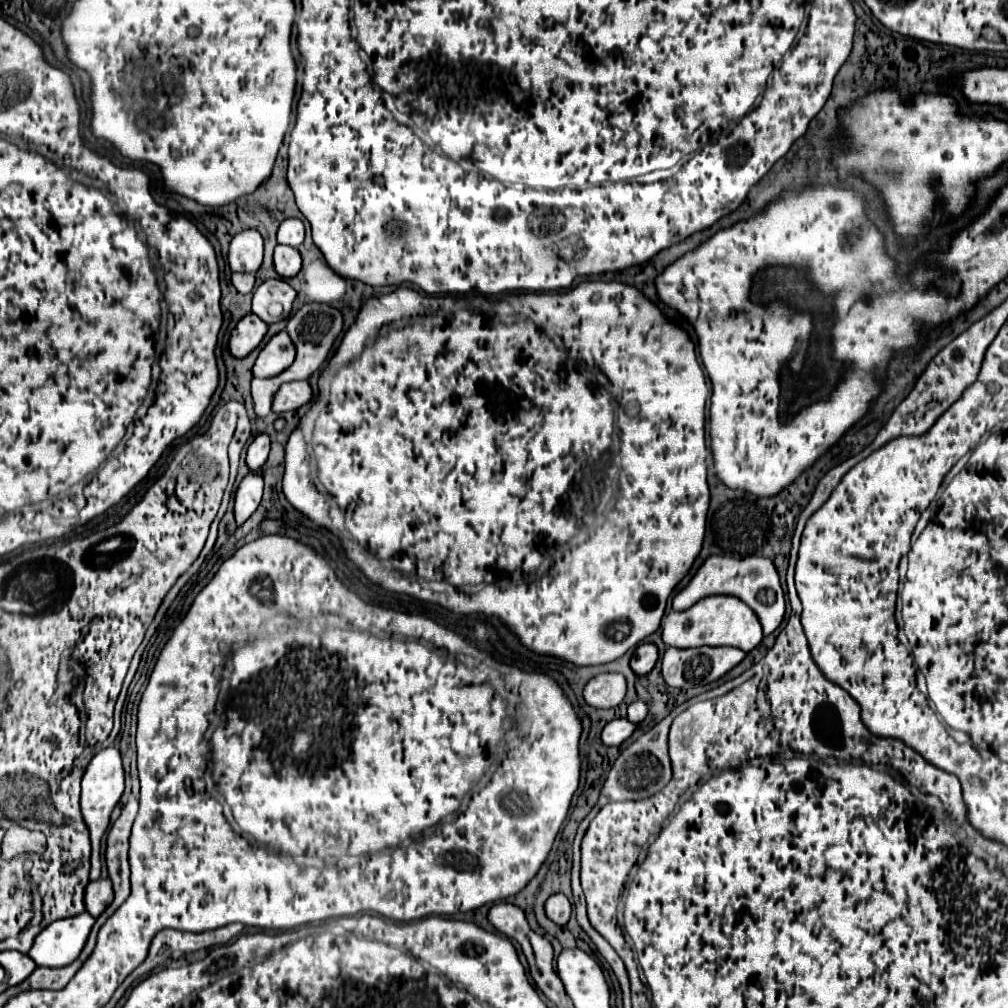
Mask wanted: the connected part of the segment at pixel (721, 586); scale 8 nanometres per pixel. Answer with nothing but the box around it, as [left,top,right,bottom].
[672,556,786,636]

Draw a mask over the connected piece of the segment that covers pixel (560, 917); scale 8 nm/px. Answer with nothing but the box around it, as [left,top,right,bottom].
[544,894,572,926]

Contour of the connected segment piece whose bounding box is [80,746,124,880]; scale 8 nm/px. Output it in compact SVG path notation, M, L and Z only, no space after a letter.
M104 748L100 750L88 764L84 778L82 778L82 796L80 796L80 812L84 818L84 824L90 832L92 842L92 856L90 856L90 880L100 878L100 840L110 824L110 814L114 806L120 802L120 796L124 792L124 770L122 770L122 758L116 748Z

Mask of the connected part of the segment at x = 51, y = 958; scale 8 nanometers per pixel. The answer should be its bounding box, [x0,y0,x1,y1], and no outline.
[28,912,94,968]

